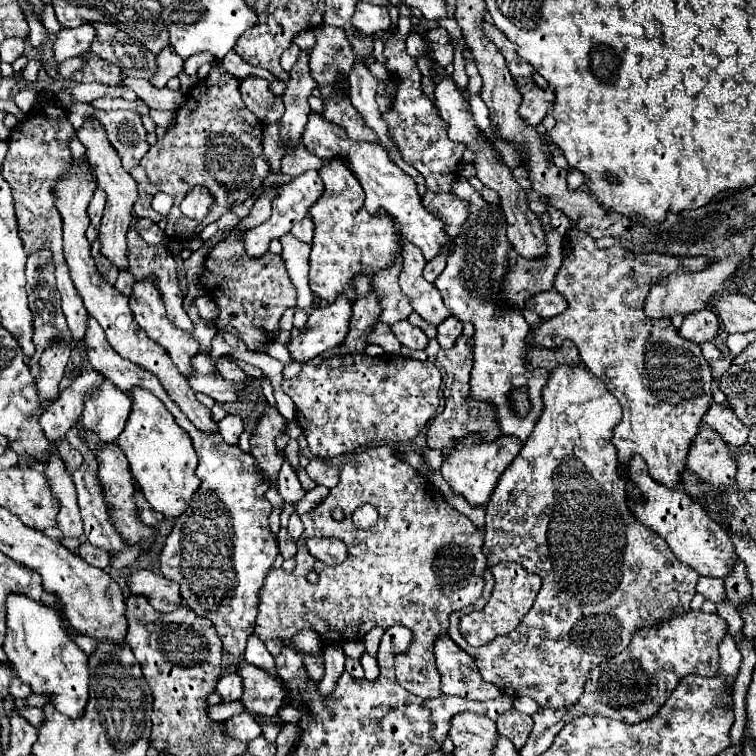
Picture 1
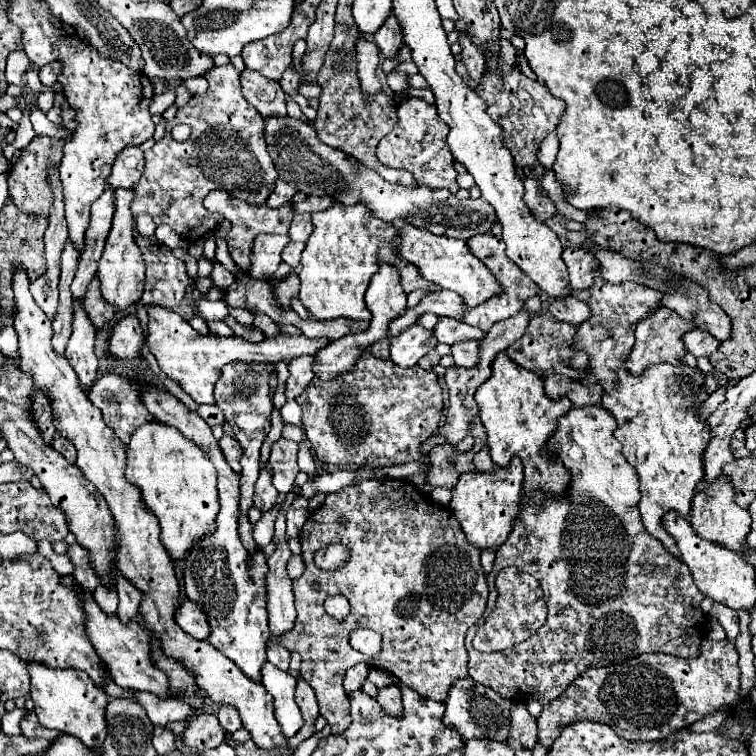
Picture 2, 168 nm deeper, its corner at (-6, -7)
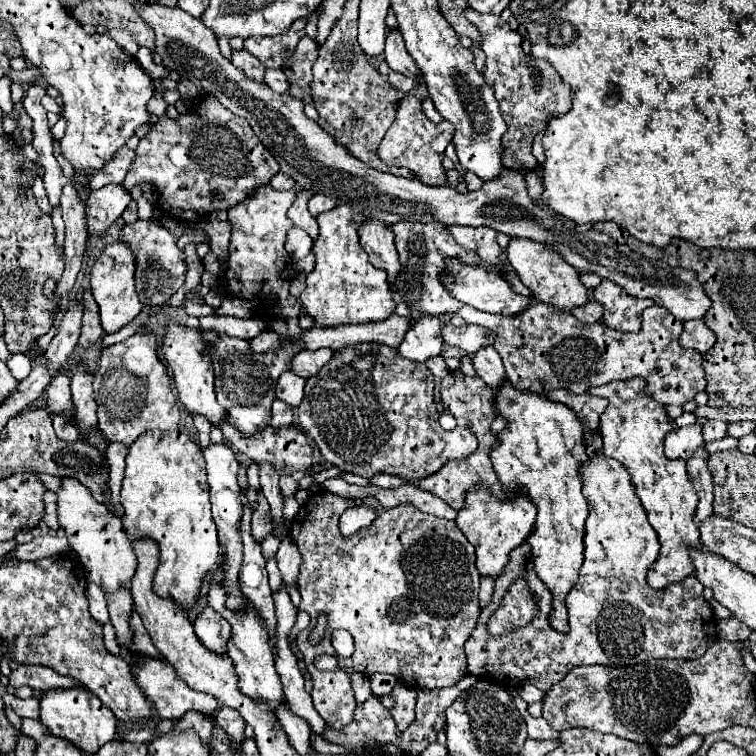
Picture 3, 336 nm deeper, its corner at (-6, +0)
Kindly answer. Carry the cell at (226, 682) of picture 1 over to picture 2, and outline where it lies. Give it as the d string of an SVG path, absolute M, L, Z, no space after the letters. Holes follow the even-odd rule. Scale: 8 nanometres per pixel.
M222 706L222 708L220 708L218 720L220 720L220 726L222 726L228 734L242 728L242 722L238 720L238 712L234 712L234 708L230 708L230 706Z

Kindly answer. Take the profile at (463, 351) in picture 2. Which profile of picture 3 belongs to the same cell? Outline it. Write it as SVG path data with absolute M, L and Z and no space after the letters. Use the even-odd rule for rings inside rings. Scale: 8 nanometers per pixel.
M486 345L486 349L478 349L478 353L472 355L472 363L474 363L478 377L482 377L486 381L486 385L490 385L492 389L496 389L498 385L504 383L504 379L506 379L504 365L492 345Z

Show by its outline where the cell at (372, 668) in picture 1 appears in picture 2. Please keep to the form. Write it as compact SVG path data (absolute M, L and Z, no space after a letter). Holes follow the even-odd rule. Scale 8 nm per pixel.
M394 684L394 686L388 686L388 688L382 688L382 690L378 692L378 702L380 702L380 706L384 708L384 712L390 714L390 716L400 718L402 712L404 712L402 692L400 692L400 688L398 688L396 684Z

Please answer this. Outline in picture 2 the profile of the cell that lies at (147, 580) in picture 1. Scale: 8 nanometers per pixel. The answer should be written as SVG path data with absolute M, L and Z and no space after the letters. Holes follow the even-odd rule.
M186 600L178 612L176 612L176 622L178 626L190 634L196 640L206 640L210 636L210 624L206 620L206 614L198 608L198 604Z

